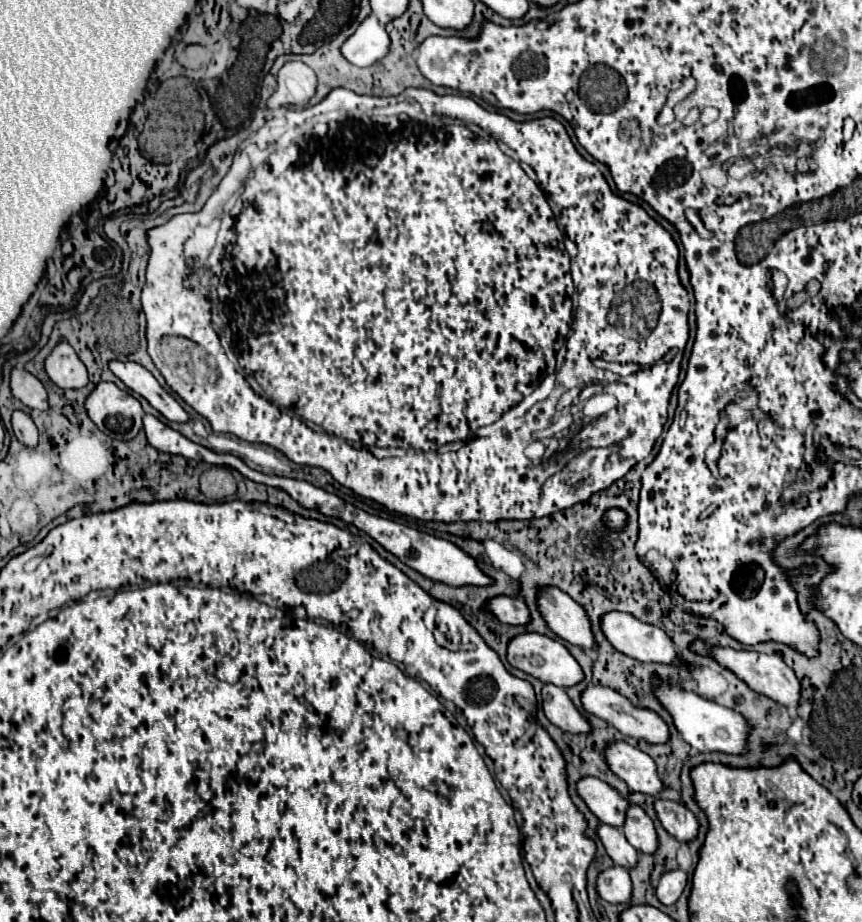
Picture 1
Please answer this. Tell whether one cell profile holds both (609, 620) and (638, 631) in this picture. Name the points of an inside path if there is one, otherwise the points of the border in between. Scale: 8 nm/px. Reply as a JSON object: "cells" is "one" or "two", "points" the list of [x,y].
{"cells":"one","points":[[624,620]]}

